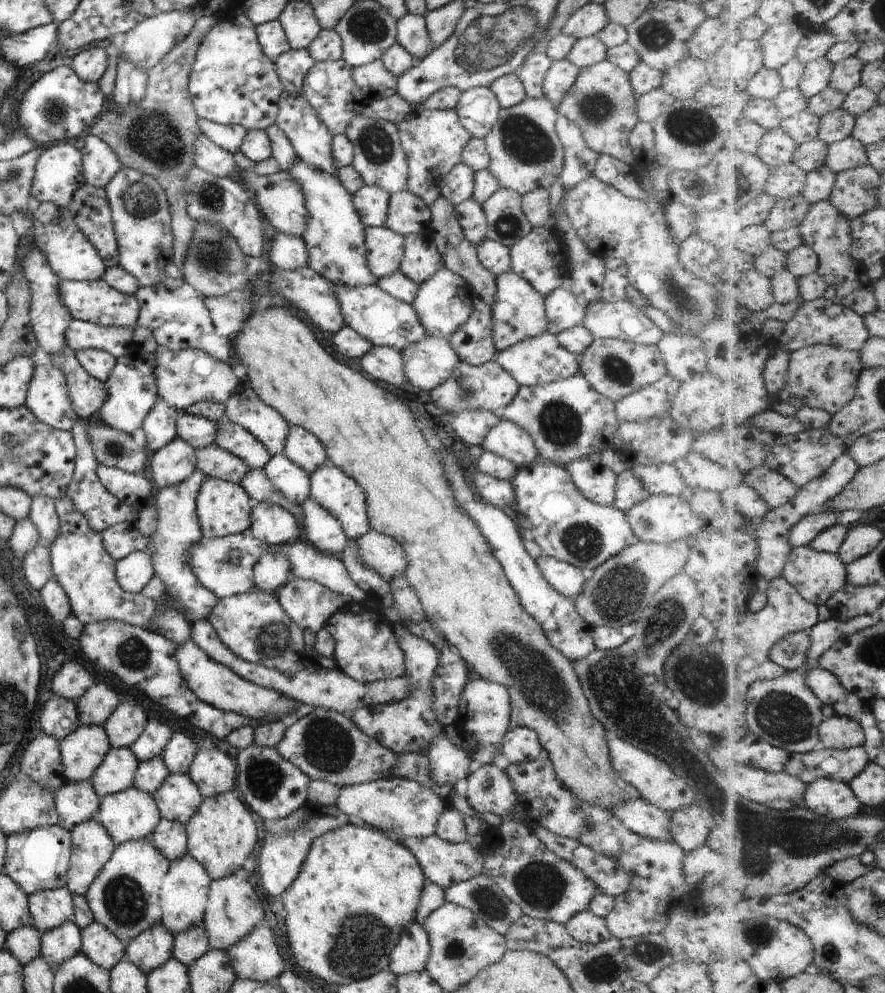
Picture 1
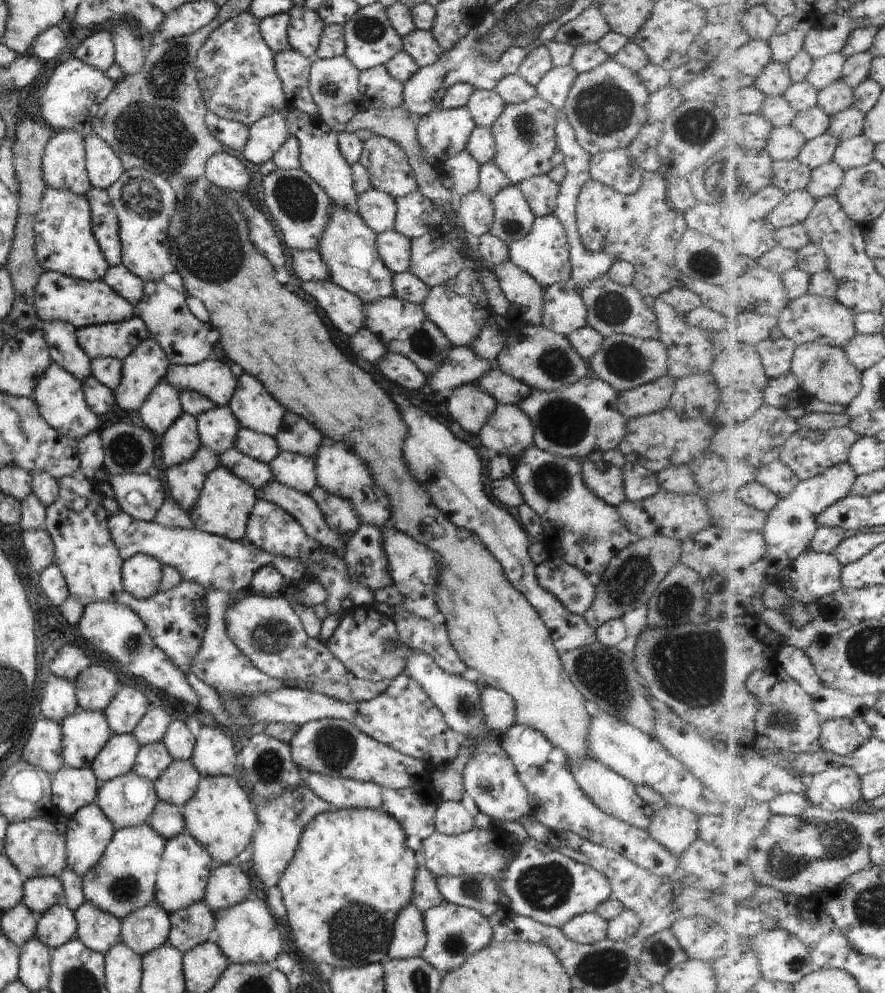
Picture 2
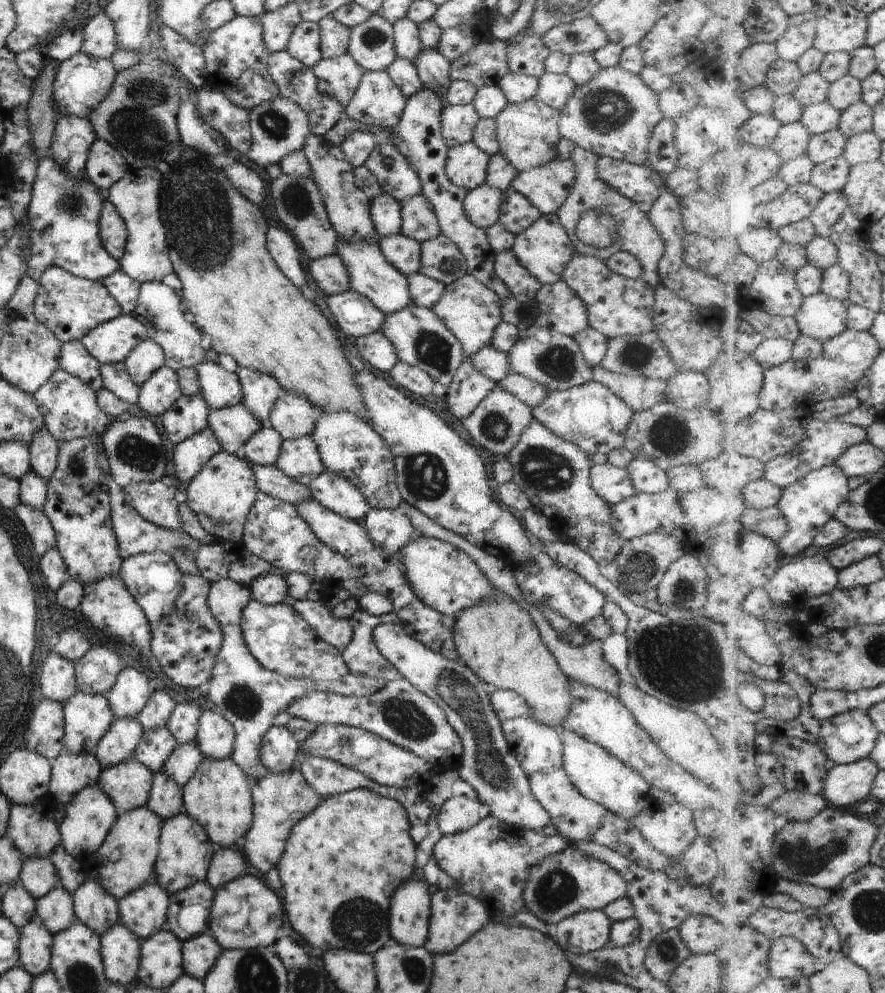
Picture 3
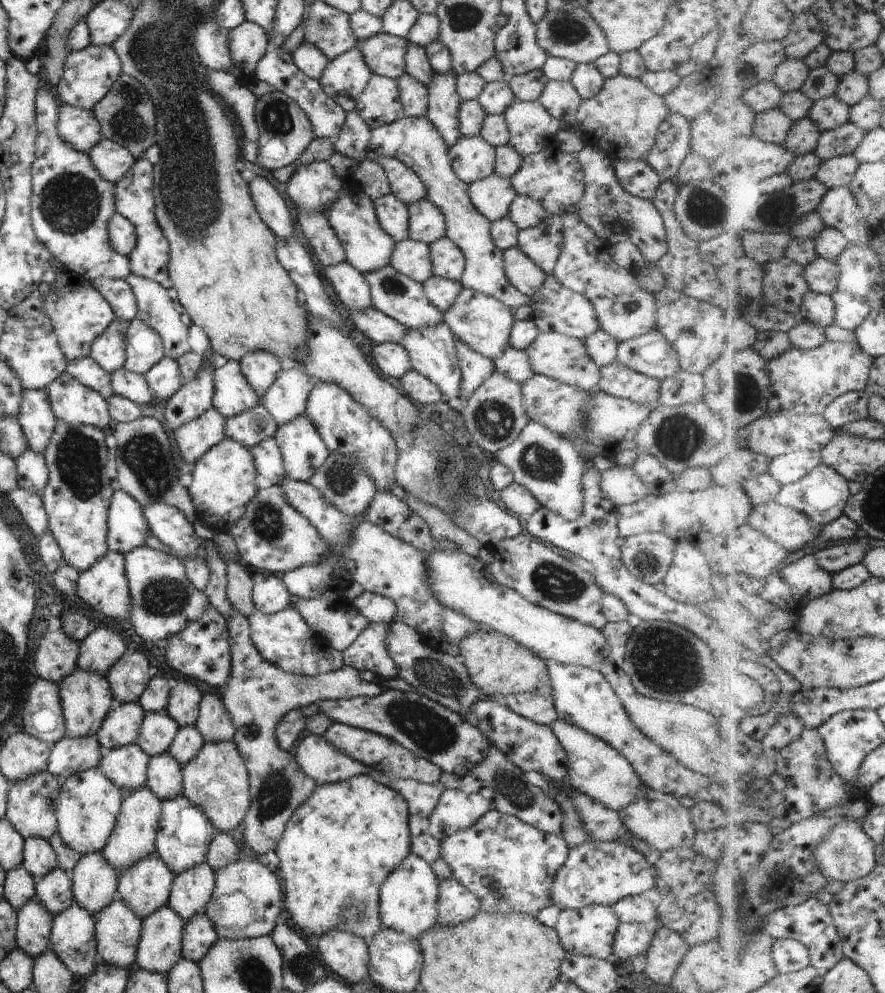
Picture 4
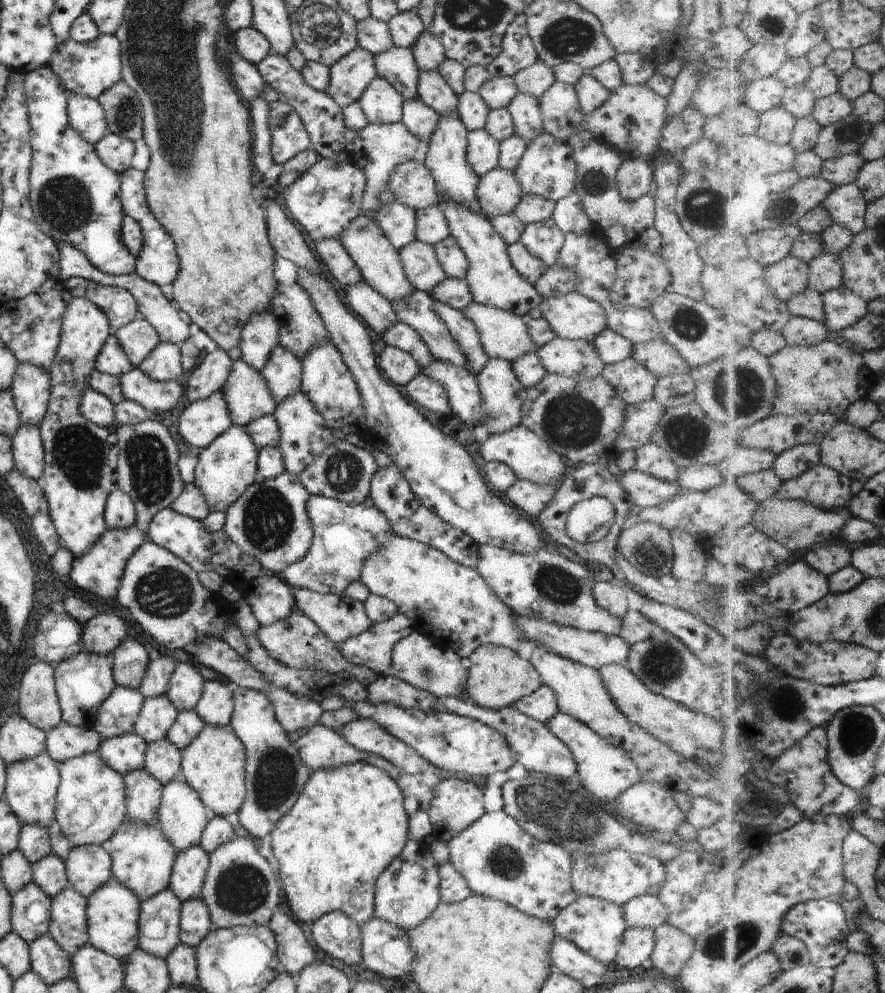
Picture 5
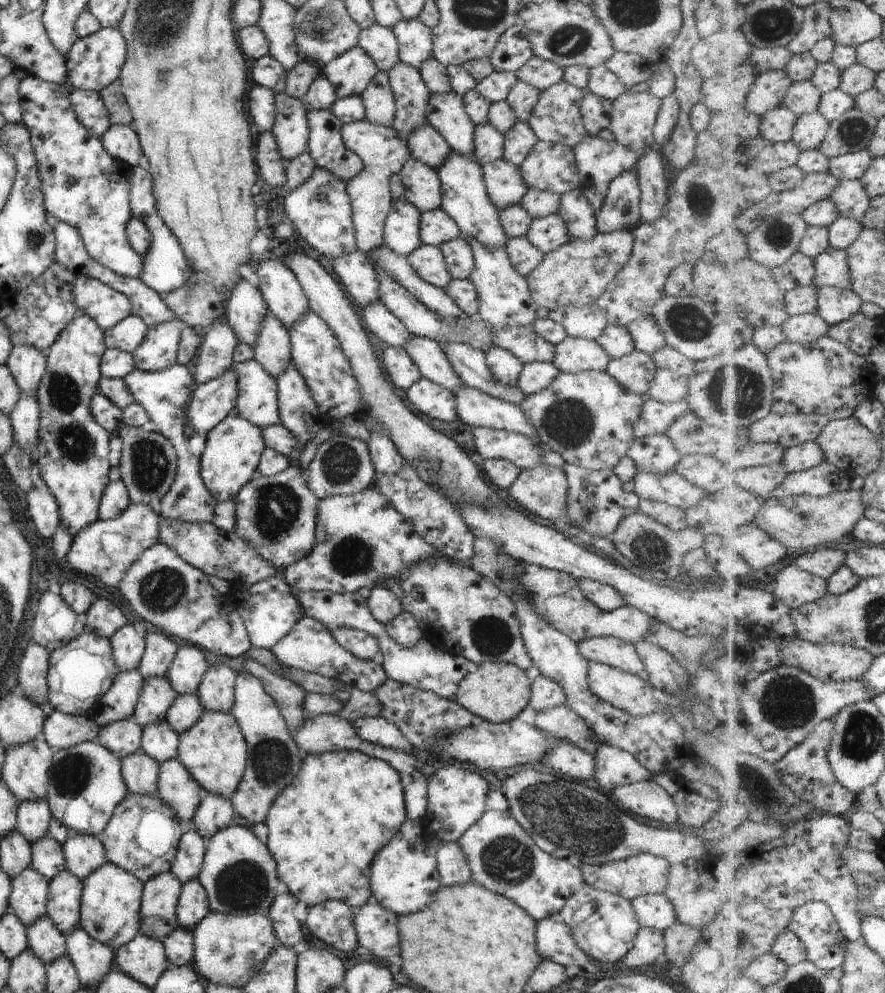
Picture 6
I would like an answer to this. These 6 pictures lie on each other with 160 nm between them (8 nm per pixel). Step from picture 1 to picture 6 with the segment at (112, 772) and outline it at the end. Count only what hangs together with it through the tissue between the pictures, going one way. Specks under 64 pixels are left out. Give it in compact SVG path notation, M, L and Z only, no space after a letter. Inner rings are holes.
M136 670L117 673L107 692L93 703L87 715L98 727L131 717L141 692L142 681Z

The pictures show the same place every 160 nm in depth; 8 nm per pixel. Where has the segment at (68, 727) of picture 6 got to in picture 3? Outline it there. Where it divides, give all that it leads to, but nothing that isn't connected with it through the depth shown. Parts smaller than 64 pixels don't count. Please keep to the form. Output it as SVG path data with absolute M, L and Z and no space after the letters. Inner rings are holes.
M59 753L49 759L50 779L48 782L48 796L54 805L66 806L72 796L87 785L97 785L102 766L92 753Z

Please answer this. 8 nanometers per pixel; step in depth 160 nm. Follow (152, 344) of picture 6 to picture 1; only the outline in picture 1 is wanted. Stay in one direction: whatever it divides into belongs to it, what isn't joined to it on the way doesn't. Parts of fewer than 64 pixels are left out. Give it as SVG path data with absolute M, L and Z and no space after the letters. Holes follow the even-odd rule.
M159 397L156 398L154 405L142 422L147 453L157 452L176 437L174 420L177 413L178 411L167 406Z

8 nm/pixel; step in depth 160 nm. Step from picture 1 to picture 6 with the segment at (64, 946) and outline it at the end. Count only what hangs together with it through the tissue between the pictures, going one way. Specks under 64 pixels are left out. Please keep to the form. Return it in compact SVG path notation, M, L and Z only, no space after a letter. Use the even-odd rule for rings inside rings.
M48 834L30 845L30 867L47 882L64 869L62 846Z

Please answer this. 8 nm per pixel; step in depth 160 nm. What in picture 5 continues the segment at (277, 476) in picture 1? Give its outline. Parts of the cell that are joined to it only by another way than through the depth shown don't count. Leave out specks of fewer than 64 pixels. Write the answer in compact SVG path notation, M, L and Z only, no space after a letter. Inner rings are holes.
M301 390L277 404L272 415L278 426L280 439L277 448L280 450L286 473L297 476L333 442L331 428L324 424L323 417L313 408L311 401Z

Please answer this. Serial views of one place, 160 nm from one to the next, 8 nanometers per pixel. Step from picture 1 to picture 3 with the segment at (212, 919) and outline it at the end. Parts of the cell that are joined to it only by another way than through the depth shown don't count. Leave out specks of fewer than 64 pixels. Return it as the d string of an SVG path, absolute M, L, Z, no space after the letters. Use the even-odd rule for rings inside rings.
M215 847L204 881L214 890L222 887L225 883L242 877L246 872L247 865L243 861L243 854L239 850L234 852L231 848L221 849Z

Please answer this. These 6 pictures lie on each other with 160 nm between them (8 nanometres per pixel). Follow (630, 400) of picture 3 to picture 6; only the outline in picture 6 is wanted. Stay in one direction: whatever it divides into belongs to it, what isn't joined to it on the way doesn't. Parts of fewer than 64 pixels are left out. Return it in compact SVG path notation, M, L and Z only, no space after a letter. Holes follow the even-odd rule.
M633 349L629 354L610 359L605 372L615 379L625 390L633 394L645 396L656 366L650 355Z

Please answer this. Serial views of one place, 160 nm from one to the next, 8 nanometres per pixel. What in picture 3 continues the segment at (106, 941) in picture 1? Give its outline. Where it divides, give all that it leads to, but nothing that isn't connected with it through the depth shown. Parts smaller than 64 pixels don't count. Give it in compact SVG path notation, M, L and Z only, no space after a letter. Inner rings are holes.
M87 878L72 894L74 917L97 936L118 922L117 901Z

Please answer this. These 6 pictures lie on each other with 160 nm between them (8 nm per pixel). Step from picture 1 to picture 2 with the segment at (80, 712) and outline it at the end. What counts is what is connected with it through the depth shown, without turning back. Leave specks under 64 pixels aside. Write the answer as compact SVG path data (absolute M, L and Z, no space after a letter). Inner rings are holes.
M89 665L77 675L73 685L78 708L100 713L121 687L115 673L102 665Z

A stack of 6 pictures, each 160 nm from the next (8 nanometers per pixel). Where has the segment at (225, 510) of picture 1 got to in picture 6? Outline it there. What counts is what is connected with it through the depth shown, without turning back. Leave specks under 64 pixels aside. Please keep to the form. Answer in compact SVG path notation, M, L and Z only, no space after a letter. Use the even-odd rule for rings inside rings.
M234 413L226 416L207 434L204 451L198 458L199 476L215 502L232 501L236 492L256 475L264 444L261 429Z

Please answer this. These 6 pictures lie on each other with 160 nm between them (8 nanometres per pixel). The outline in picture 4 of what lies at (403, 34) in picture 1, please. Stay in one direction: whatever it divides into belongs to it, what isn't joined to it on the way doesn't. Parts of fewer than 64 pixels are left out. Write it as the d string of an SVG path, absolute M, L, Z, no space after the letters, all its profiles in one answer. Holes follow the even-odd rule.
M433 71L426 82L427 108L425 116L441 135L446 147L452 147L461 135L456 127L456 114L461 102L455 90L454 71L437 73Z

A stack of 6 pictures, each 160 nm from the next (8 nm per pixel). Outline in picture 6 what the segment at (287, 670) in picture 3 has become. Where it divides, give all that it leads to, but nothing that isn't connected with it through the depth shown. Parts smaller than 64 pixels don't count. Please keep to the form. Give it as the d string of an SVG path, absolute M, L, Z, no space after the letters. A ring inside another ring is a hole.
M302 616L297 619L297 622L292 624L290 631L286 632L269 650L283 667L335 679L364 693L372 693L387 679L381 665L375 664L372 660L355 658L351 653L343 650L343 647L333 640L330 632L319 621L313 620L311 617Z

